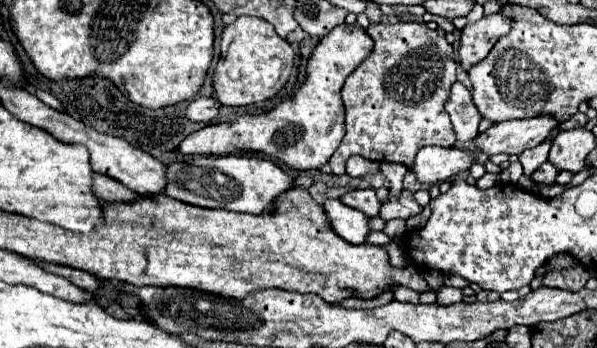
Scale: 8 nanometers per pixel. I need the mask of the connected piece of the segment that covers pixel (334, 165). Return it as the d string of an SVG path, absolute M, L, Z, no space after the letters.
M413 21L369 25L367 33L375 41L373 53L347 77L341 89L341 97L345 103L347 131L341 145L329 159L329 165L335 175L345 173L345 161L351 155L361 155L377 163L391 161L391 163L413 167L413 159L421 147L425 145L453 147L455 145L455 133L449 121L449 113L445 111L451 85L457 81L457 75L455 75L457 63L453 59L455 57L453 45L445 37L439 37L437 31L429 29L425 23L413 23Z

